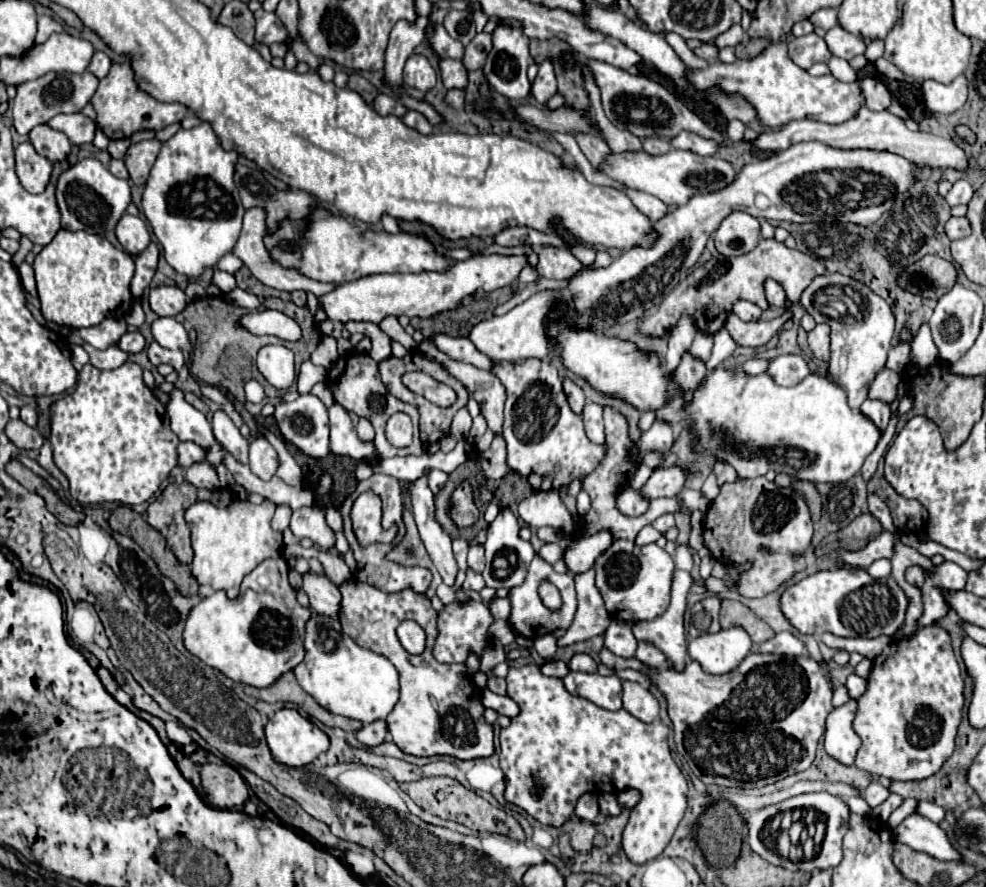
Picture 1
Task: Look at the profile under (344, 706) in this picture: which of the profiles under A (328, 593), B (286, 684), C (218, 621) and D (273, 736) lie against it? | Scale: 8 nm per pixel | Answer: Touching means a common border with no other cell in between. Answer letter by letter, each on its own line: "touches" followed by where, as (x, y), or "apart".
A: touches (324, 614)
B: touches (320, 704)
C: touches (303, 642)
D: apart

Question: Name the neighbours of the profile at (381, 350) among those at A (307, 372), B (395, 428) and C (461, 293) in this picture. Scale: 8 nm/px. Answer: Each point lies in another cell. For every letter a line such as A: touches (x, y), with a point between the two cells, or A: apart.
A: apart
B: apart
C: touches (360, 321)

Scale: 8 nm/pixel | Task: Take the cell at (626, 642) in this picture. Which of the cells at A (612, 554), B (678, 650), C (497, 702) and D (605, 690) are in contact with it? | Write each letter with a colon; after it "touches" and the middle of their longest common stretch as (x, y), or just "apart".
A: touches (622, 620)
B: touches (633, 634)
C: apart
D: apart

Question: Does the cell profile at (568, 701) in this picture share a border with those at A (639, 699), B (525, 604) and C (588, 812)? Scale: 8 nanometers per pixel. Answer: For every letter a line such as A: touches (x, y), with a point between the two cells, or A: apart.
A: touches (638, 718)
B: apart
C: touches (578, 799)

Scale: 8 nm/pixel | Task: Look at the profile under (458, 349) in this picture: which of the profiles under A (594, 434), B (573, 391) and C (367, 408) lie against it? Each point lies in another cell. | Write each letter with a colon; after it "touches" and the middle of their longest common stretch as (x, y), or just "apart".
A: touches (586, 433)
B: touches (567, 399)
C: apart

